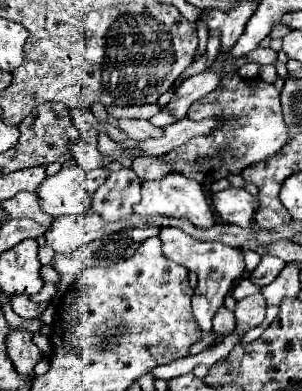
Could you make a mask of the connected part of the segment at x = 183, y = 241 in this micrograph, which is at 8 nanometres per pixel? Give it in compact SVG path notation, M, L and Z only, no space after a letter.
M161 228L159 234L161 242L163 242L163 254L165 258L169 258L171 262L177 262L181 266L185 266L189 272L195 272L199 278L199 286L193 294L193 314L199 322L199 328L205 334L211 332L211 318L213 314L223 306L225 296L231 292L231 288L235 286L235 282L241 278L243 270L245 270L245 262L243 262L243 254L237 248L231 248L227 244L221 242L201 242L191 238L189 234L185 234L179 228Z

